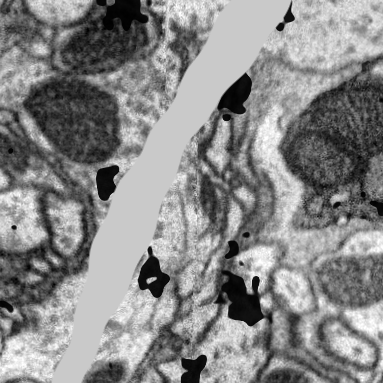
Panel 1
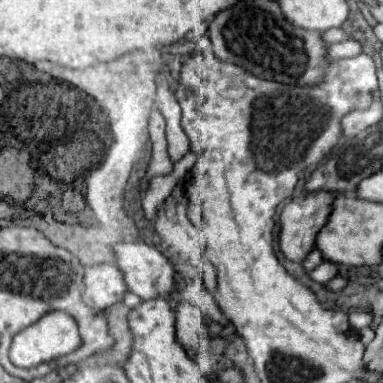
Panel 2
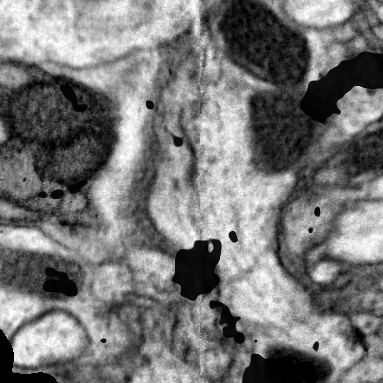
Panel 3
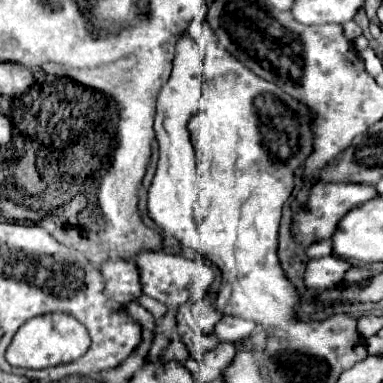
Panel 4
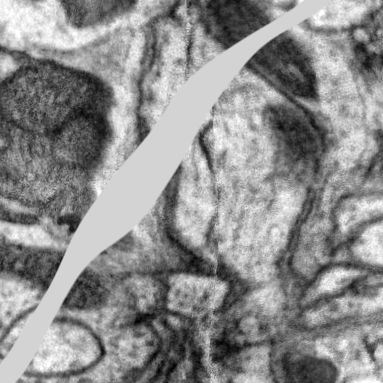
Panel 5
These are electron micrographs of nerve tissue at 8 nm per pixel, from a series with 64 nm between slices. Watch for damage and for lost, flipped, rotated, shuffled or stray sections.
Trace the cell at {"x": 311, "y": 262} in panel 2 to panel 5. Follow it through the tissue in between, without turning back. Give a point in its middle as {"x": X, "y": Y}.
{"x": 341, "y": 256}

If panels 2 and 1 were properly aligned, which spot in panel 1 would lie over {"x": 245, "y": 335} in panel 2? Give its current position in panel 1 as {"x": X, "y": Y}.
{"x": 147, "y": 340}

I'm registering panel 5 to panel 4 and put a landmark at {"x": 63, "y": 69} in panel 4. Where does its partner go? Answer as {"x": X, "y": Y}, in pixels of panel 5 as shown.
{"x": 47, "y": 55}

